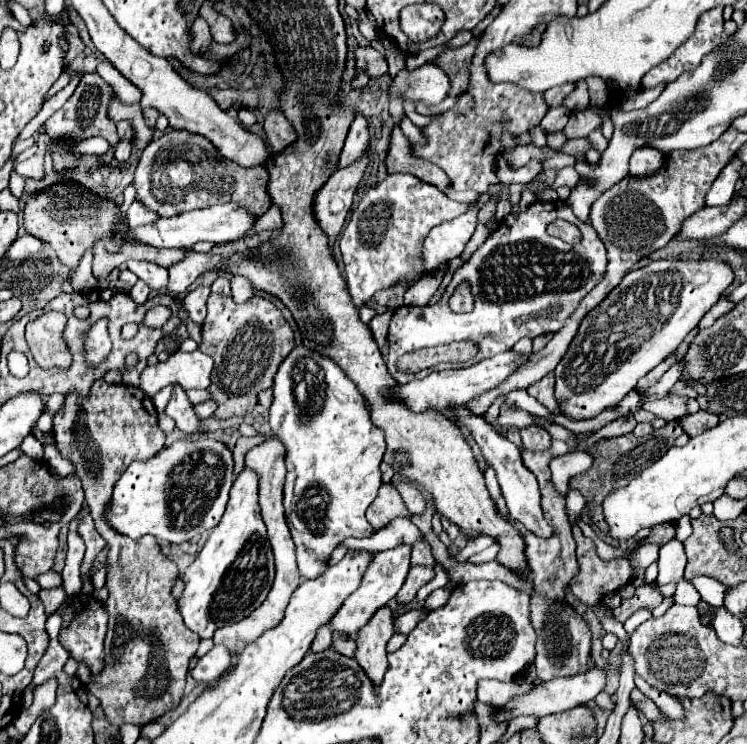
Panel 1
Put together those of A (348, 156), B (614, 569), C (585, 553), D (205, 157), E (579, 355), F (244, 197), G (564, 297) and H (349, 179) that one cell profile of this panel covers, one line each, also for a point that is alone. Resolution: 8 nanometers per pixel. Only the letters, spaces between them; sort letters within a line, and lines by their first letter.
A
B C
D F
E
G
H

